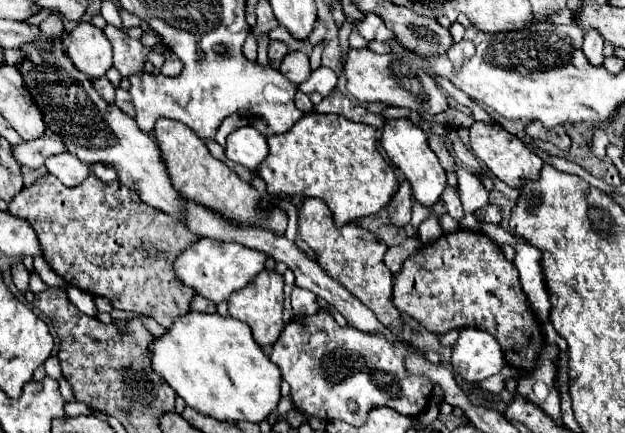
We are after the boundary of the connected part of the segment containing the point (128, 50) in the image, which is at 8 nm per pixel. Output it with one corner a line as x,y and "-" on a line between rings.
106,26
104,34
114,48
114,68
126,78
134,74
144,74
144,62
152,48
144,46
140,40
132,40
124,30
114,26

